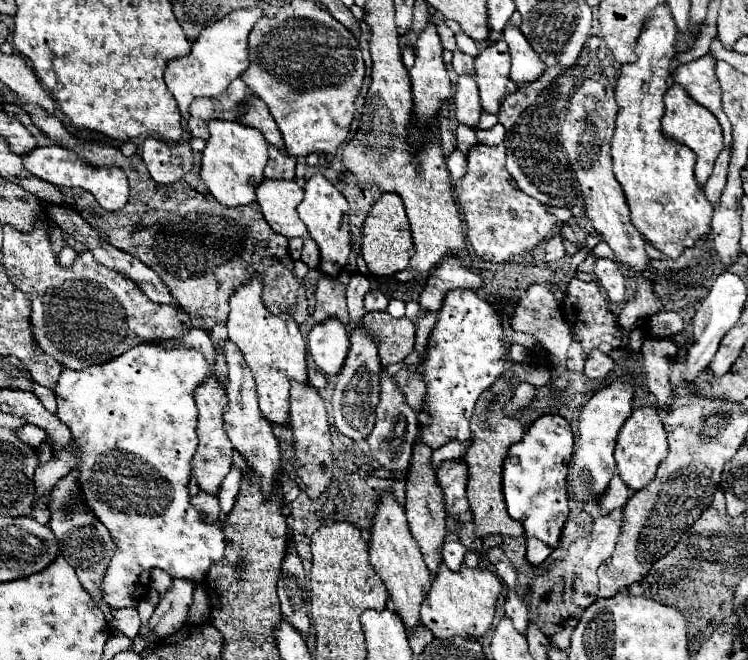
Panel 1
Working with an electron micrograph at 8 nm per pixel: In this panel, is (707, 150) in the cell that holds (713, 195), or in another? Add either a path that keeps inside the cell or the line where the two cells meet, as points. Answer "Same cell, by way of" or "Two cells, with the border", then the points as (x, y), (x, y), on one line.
Two cells, with the border (702, 187), (707, 183), (707, 180), (711, 177), (711, 174), (714, 170), (715, 160), (717, 159), (717, 156), (719, 156), (721, 150), (725, 146)

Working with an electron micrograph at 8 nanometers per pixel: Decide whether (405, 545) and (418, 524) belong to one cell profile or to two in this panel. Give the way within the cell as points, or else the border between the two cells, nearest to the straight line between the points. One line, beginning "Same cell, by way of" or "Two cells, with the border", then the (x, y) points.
Two cells, with the border (405, 506), (411, 536), (417, 541), (426, 567), (433, 576)

